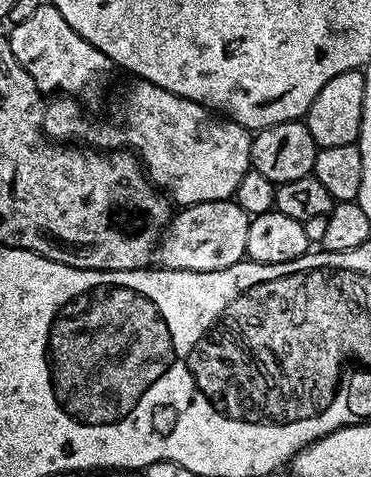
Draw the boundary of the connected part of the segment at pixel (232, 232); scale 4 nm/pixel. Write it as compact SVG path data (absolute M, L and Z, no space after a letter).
M218 199L212 203L194 203L192 207L184 207L178 213L180 215L176 214L170 220L157 244L157 263L159 259L160 268L209 273L244 262L252 216L243 212L238 203Z

